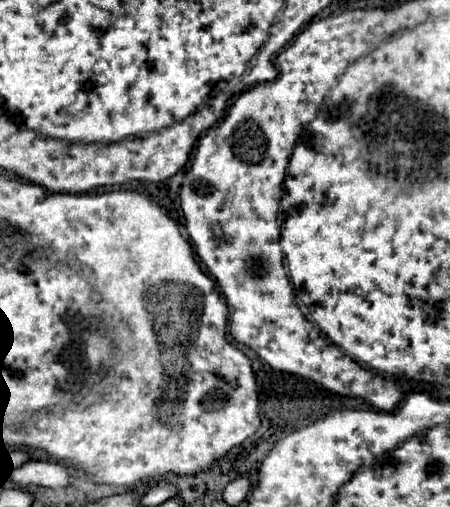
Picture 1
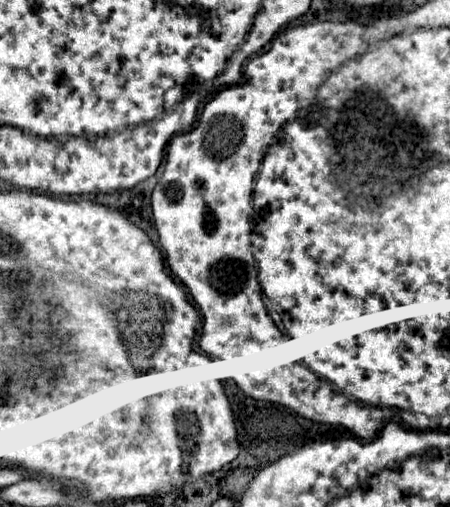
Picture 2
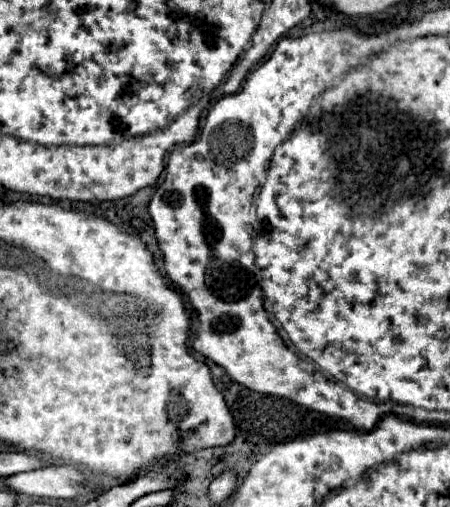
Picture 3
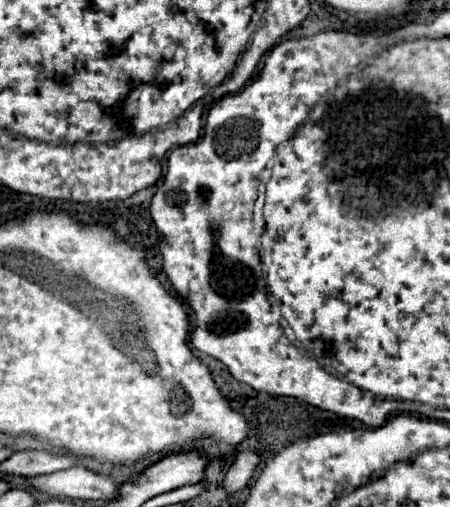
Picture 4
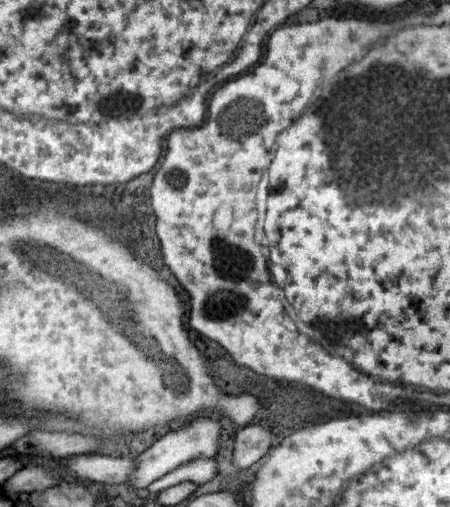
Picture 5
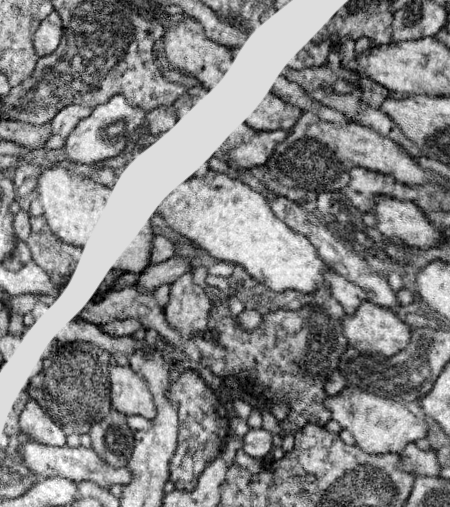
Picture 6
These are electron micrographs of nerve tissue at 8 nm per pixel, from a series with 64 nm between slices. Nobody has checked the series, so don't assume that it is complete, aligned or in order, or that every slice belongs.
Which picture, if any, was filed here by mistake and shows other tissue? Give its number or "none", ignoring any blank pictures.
6

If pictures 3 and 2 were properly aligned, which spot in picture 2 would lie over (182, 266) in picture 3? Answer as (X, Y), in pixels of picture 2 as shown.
(181, 263)

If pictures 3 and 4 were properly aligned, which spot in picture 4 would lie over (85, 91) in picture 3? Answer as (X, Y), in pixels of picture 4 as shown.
(88, 92)

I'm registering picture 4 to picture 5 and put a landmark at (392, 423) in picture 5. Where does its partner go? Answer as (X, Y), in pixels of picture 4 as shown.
(389, 439)

